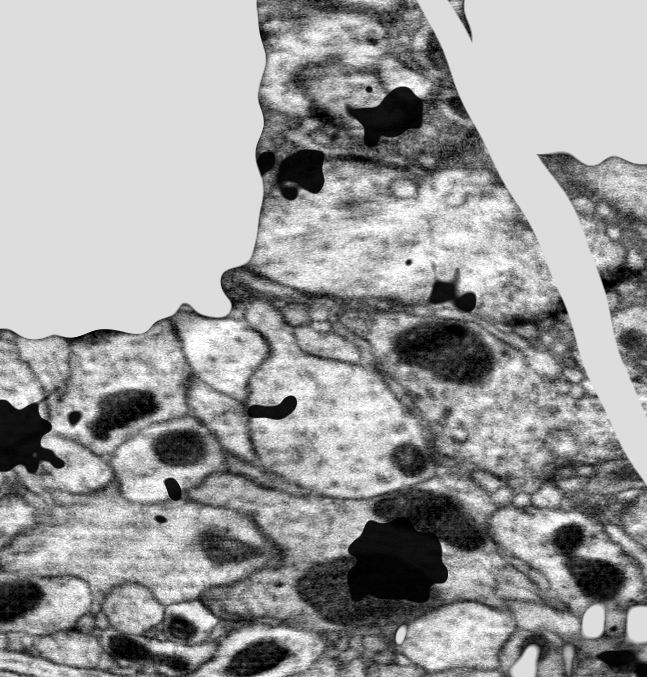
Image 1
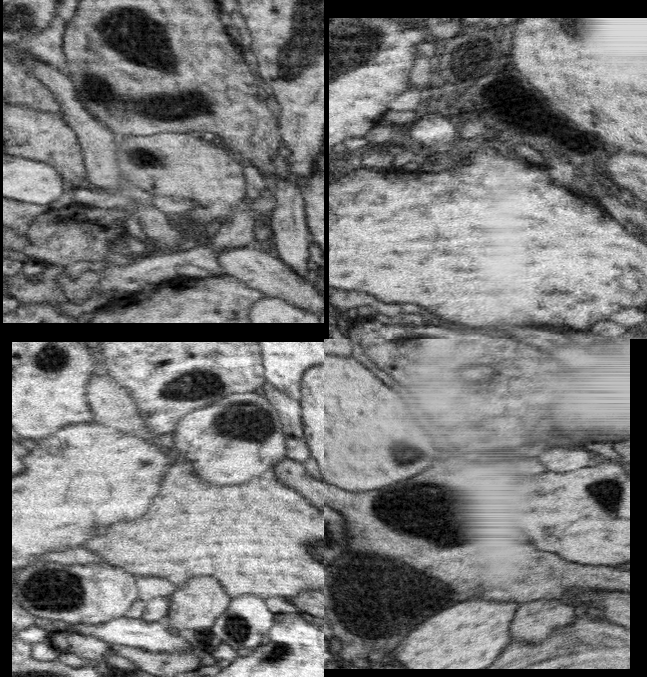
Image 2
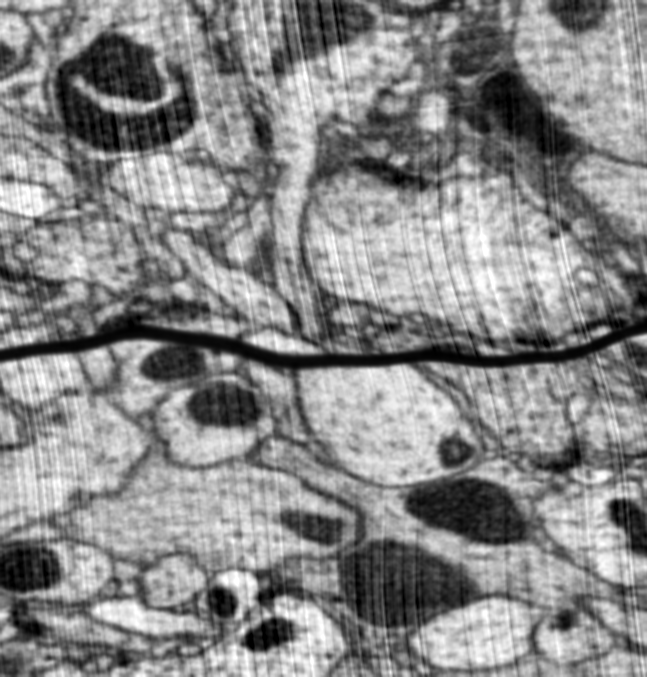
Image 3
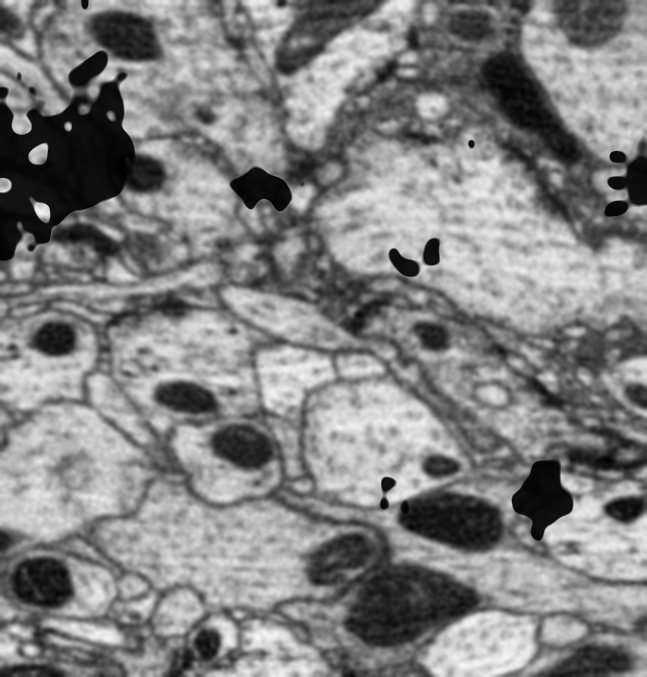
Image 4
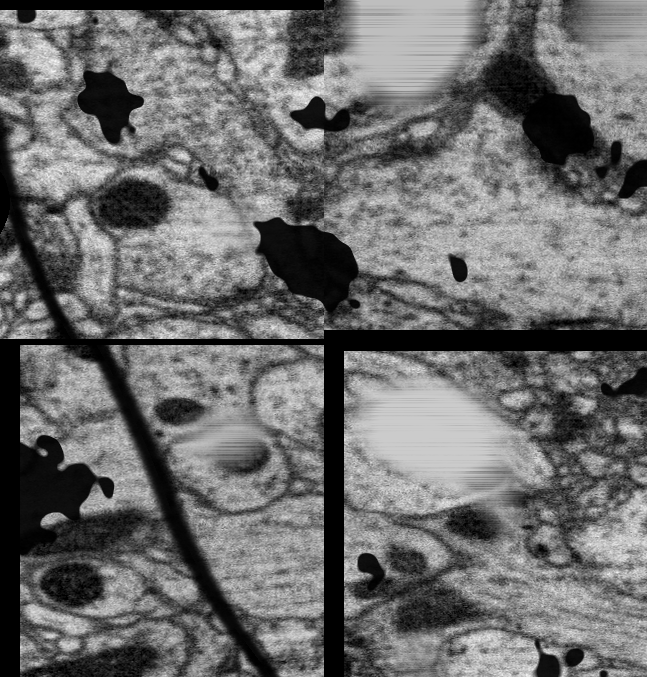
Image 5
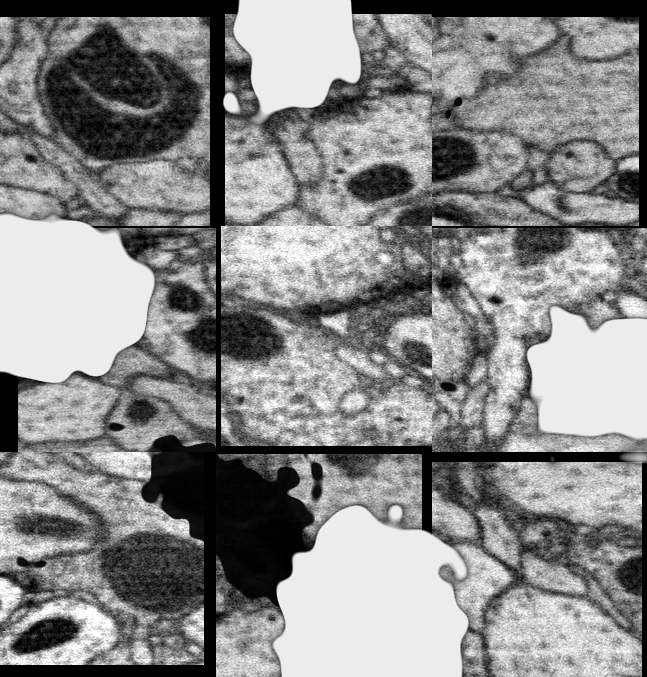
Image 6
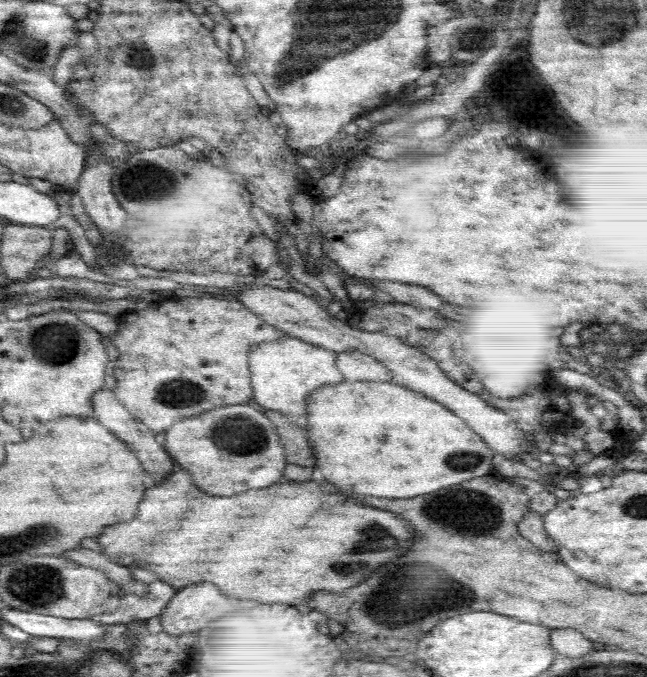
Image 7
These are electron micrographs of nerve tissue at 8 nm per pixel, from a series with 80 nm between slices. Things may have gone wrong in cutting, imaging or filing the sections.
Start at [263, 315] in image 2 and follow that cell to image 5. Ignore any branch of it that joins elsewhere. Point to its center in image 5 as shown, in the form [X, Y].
[292, 397]

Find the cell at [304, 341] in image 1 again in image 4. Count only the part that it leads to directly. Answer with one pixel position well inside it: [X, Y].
[355, 366]

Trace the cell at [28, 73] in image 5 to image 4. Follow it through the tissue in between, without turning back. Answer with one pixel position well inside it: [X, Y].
[0, 4]

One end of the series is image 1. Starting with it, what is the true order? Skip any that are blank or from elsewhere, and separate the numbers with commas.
1, 6, 3, 2, 4, 7, 5

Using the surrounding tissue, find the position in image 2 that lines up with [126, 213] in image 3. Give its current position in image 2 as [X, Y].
[132, 193]

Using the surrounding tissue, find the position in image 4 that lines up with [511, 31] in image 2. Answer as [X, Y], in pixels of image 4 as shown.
[512, 14]

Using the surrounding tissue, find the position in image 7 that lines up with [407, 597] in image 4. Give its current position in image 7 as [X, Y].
[409, 585]

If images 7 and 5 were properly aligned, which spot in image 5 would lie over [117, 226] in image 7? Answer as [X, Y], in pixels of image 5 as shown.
[100, 243]

